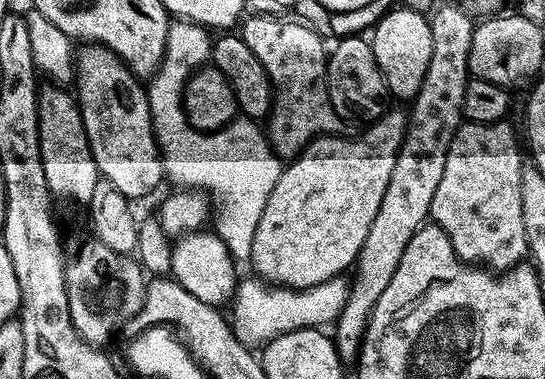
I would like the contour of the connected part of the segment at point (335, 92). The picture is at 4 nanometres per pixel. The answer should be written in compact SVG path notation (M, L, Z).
M351 35L337 43L339 45L329 50L326 59L326 90L330 96L330 106L343 119L350 120L351 117L354 121L366 121L362 123L380 120L388 112L392 98L369 40L362 35Z

